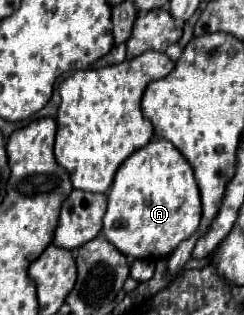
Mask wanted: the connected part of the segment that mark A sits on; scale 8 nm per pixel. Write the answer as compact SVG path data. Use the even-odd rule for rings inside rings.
M152 139L120 165L108 191L102 233L128 261L158 261L196 233L200 217L202 205L192 167L172 143L166 139Z

